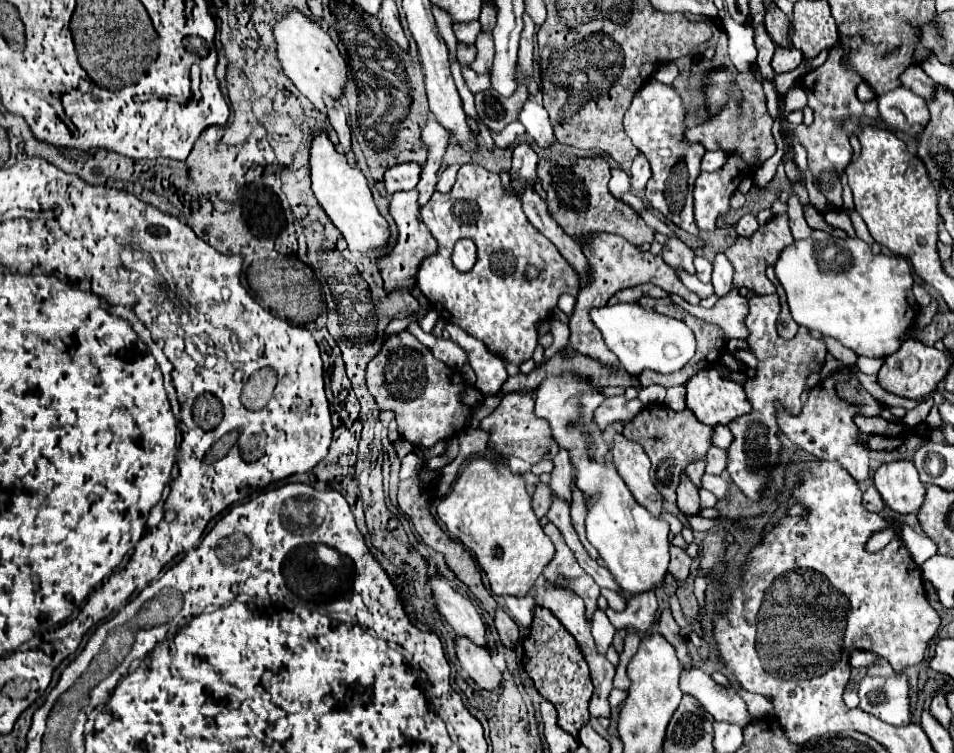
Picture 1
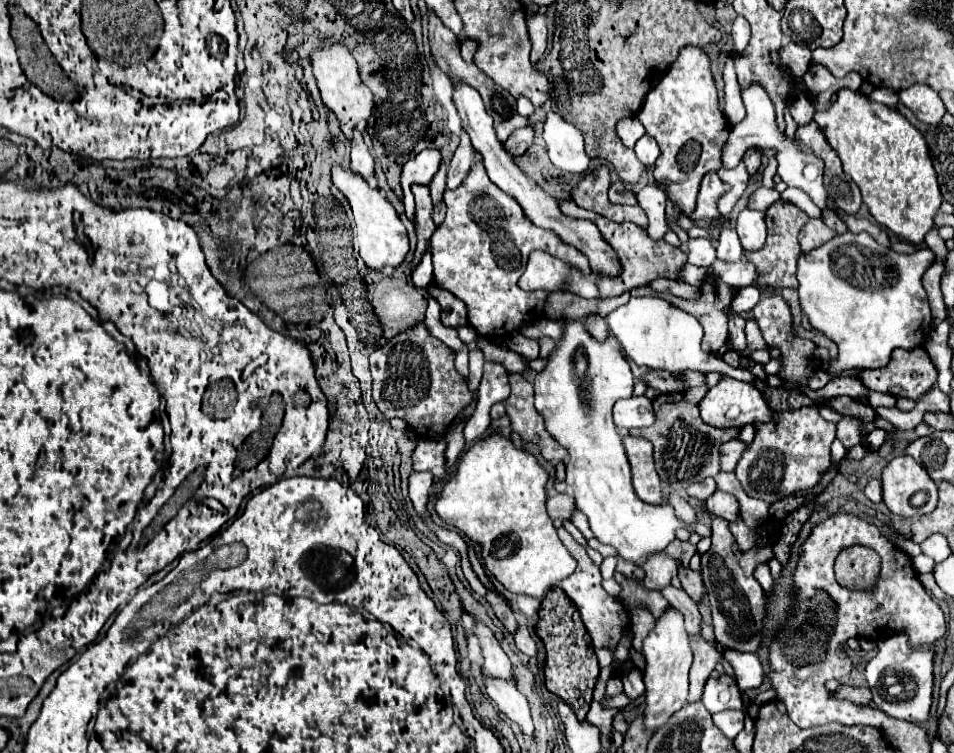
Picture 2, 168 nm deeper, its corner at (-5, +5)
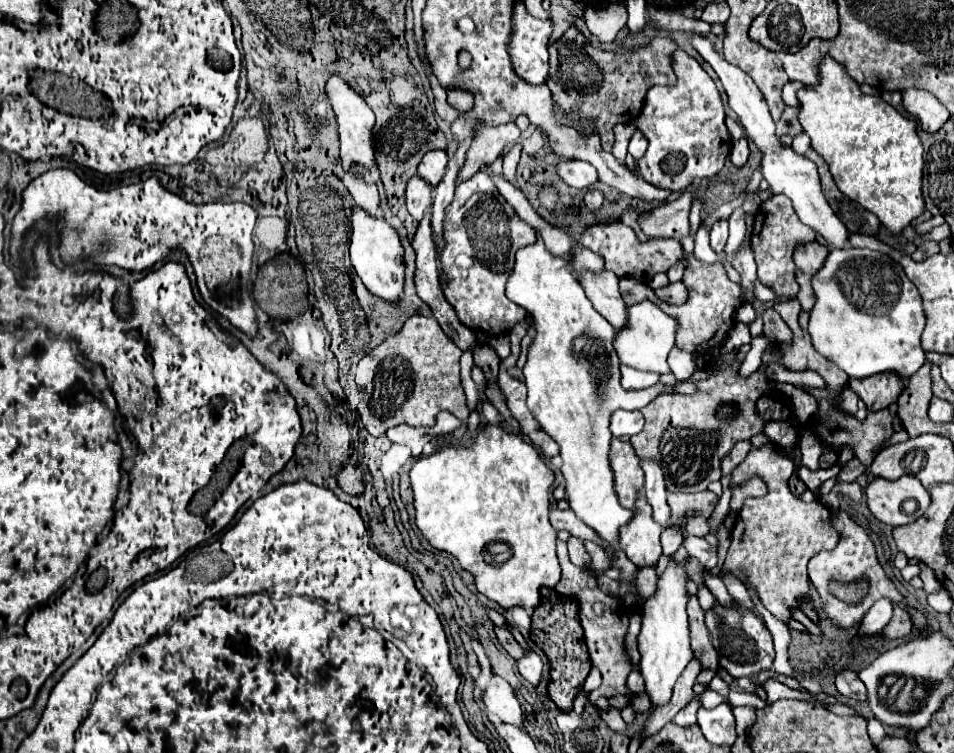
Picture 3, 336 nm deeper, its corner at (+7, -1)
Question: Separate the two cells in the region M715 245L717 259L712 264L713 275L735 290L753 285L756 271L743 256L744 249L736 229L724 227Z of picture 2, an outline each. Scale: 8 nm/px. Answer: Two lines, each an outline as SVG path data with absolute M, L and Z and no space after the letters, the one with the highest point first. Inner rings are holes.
M724 227L716 240L717 259L723 262L737 263L743 258L743 251L736 229Z
M745 257L737 263L723 262L715 259L712 264L713 275L721 279L725 285L735 290L753 285L756 271L753 270Z

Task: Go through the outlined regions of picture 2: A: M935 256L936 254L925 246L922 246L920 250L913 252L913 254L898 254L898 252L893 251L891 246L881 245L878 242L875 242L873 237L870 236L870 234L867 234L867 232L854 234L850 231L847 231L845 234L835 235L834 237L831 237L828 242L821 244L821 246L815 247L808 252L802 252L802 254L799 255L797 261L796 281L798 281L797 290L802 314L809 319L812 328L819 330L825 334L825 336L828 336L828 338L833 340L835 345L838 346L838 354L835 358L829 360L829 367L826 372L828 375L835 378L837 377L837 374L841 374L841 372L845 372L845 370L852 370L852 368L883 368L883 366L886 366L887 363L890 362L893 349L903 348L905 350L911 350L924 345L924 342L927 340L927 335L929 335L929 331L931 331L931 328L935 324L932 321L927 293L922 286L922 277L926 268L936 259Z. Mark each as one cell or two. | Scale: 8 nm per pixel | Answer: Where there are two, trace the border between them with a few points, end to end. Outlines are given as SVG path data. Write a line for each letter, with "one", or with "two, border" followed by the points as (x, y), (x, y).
A: one

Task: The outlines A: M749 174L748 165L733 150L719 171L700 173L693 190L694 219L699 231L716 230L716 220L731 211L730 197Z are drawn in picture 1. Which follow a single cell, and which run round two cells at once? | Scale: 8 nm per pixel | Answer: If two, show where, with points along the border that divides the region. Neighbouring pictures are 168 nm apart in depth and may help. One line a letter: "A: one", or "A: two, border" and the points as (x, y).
A: one

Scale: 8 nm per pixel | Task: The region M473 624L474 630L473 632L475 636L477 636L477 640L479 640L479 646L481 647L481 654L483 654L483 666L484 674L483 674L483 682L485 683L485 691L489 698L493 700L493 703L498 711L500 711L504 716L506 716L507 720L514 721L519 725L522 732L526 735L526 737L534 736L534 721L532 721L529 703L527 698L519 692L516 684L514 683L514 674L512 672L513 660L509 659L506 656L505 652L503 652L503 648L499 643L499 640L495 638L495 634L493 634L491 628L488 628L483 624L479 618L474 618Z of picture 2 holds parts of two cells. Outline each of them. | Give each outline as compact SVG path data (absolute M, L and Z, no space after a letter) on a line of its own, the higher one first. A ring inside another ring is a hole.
M474 618L473 622L475 622L473 632L479 640L481 654L483 654L483 660L485 661L482 666L484 672L496 678L514 681L512 672L514 662L503 652L501 644L495 638L491 628L485 626L479 618Z
M484 672L483 682L487 695L493 700L498 711L504 714L507 720L516 722L526 737L534 736L535 727L530 705L514 681L496 678Z

